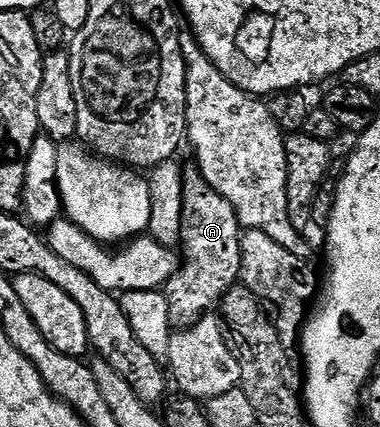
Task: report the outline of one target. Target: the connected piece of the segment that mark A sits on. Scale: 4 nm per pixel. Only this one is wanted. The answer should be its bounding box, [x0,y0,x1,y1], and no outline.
[162,168,242,330]

